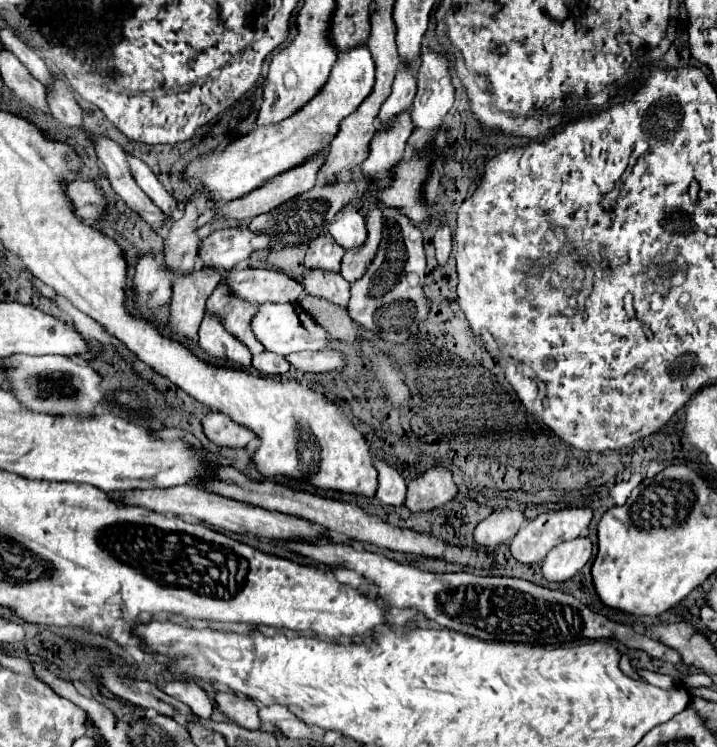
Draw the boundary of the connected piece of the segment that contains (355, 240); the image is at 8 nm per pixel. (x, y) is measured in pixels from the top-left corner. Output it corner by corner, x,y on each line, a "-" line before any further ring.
340,211
336,221
328,225
328,231
344,251
362,249
368,237
366,221
358,211

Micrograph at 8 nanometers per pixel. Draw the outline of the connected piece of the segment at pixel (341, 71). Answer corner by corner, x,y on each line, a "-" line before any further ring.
368,45
340,51
328,81
304,107
300,107
294,115
286,117
280,123
254,127
250,133
222,143
222,147
216,151
200,153
192,161
188,161
188,165
180,173
180,179
184,183
196,181
196,185
208,191
214,203
226,203
230,199
244,197
246,193
268,181
268,177
304,163
310,155
324,149
328,141
332,141
340,121
346,115
354,113
358,105
370,95
374,87
374,69
376,67

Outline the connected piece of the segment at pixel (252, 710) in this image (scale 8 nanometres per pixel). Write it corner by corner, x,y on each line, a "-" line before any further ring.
218,691
214,697
220,713
224,713
228,719
238,723
244,729
258,729
260,719
258,719
258,707
254,701
248,701
246,697
240,697
236,693
228,691

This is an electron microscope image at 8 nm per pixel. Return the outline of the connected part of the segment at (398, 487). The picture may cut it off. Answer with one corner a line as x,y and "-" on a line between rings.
376,461
376,469
378,469
378,493
376,497
384,503
384,505
394,505
394,507
402,507
406,503
406,481
402,479
402,475
390,467
384,461

